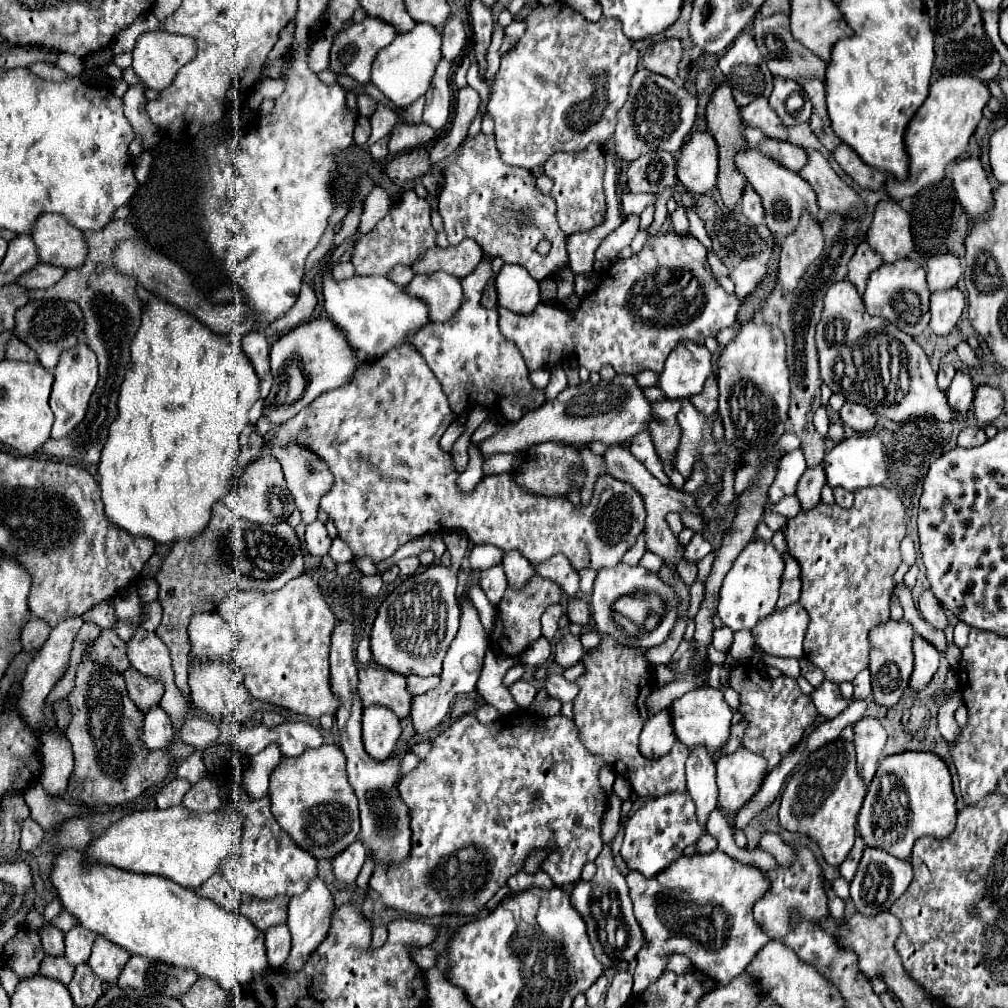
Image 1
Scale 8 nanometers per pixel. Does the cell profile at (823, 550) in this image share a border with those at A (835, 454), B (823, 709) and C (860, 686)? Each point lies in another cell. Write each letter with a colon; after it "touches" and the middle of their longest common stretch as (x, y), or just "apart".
A: touches (869, 487)
B: touches (832, 681)
C: touches (858, 673)

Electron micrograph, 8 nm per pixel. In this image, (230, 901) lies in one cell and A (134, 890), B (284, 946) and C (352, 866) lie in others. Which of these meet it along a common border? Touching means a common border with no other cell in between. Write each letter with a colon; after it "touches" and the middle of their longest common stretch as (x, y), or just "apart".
A: touches (215, 902)
B: apart
C: apart

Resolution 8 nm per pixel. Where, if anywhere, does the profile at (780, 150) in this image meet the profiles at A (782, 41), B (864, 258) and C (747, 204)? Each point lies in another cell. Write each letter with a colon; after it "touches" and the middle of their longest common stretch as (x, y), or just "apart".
A: apart
B: apart
C: apart

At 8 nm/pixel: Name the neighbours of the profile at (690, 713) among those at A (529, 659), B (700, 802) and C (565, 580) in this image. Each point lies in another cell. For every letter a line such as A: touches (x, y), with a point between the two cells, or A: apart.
A: apart
B: touches (705, 751)
C: apart

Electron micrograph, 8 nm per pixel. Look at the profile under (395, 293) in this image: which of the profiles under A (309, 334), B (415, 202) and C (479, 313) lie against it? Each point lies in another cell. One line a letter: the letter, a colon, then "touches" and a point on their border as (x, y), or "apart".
A: touches (343, 331)
B: touches (370, 274)
C: touches (417, 332)

